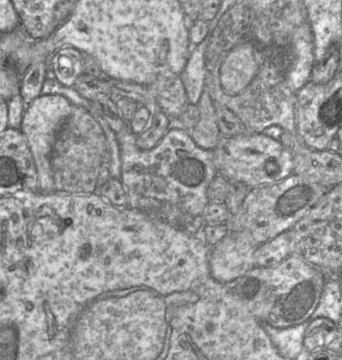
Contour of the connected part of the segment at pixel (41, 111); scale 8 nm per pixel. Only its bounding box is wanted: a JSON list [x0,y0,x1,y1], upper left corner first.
[21,94,73,195]

